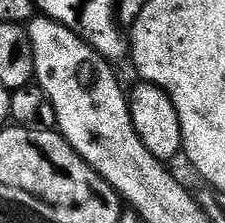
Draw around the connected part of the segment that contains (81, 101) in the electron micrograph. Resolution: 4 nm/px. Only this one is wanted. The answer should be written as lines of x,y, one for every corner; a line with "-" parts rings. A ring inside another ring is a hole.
35,16
28,23
28,33
32,52
34,53
34,76
36,84
52,100
52,108
56,108
57,129
66,137
68,144
113,190
122,197
127,207
134,202
134,192
138,194
178,194
184,193
187,187
178,178
169,174
167,167
136,136
136,128
132,124
130,104
127,91
122,91
118,78
114,75
115,67
103,58
94,47
89,46
75,30
69,30
64,24
45,16

